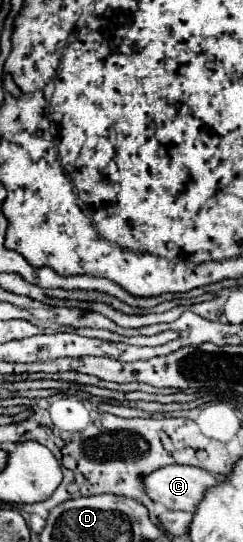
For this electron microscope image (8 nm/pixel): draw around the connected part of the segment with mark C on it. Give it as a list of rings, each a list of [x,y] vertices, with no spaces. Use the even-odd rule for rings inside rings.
[[[162,466],[142,478],[144,490],[152,502],[170,510],[192,512],[204,496],[204,488],[218,484],[220,478],[212,472],[192,466]]]

